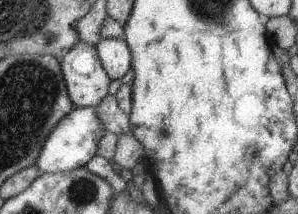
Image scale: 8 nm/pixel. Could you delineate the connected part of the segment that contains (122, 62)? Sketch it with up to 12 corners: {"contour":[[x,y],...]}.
{"contour":[[122,38],[100,39],[94,48],[110,81],[131,68]]}

